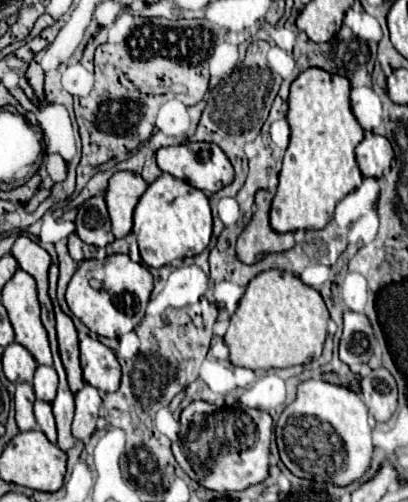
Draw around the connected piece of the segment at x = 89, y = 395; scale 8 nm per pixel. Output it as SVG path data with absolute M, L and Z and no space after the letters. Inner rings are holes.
M84 384L84 388L76 394L76 416L72 422L72 434L74 438L86 442L96 432L96 420L100 414L100 394L90 384Z

